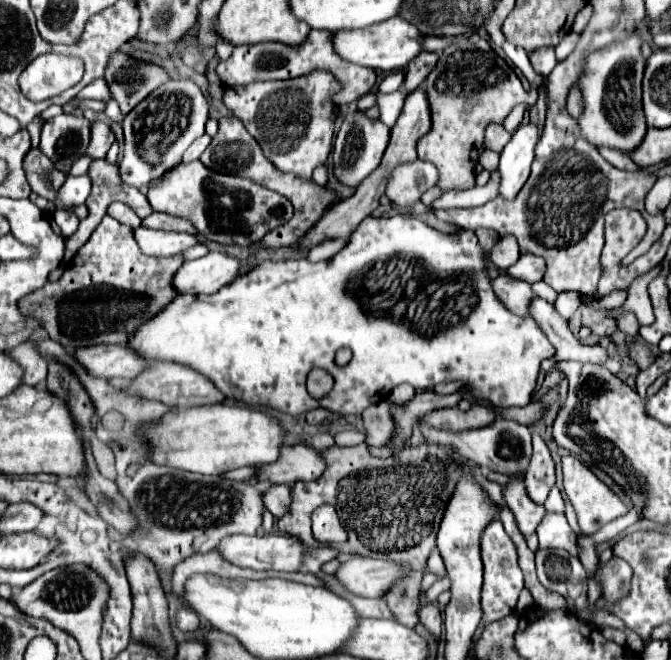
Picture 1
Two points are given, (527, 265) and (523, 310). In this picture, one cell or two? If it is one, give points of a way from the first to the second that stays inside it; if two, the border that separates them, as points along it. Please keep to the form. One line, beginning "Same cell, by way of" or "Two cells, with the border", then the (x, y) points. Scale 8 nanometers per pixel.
Two cells, with the border (505, 272), (512, 276), (512, 278), (517, 278), (518, 280), (529, 282), (532, 285)

